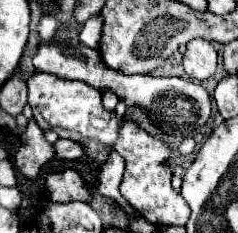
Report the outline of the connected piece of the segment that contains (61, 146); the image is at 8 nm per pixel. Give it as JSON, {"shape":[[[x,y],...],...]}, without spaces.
{"shape":[[[58,139],[54,143],[54,149],[56,149],[56,157],[58,159],[68,159],[68,161],[74,161],[74,159],[80,159],[84,155],[84,149],[74,143],[74,141],[64,141],[64,139]]]}

